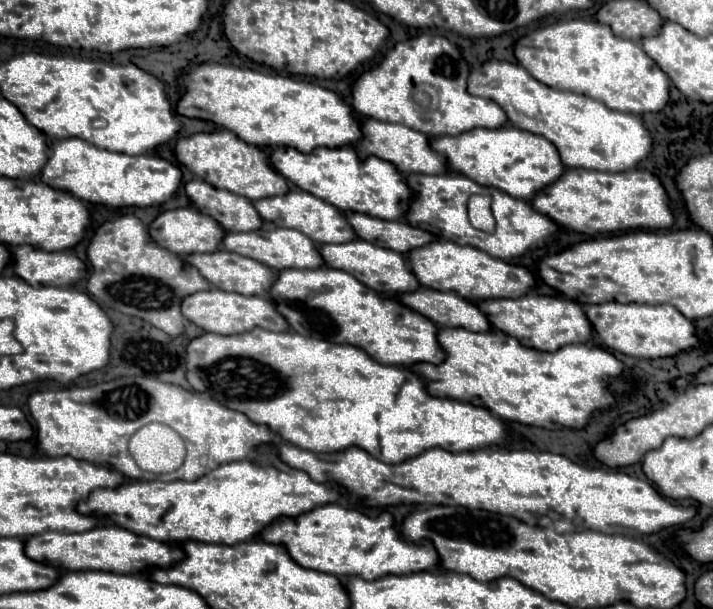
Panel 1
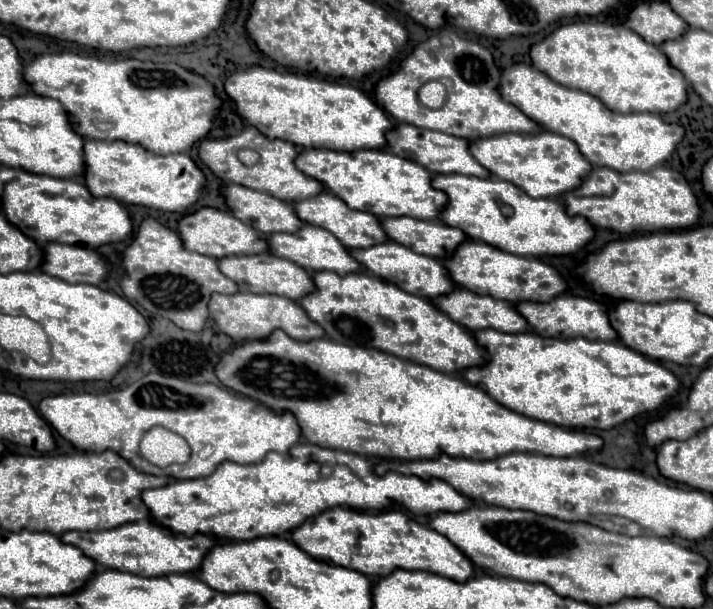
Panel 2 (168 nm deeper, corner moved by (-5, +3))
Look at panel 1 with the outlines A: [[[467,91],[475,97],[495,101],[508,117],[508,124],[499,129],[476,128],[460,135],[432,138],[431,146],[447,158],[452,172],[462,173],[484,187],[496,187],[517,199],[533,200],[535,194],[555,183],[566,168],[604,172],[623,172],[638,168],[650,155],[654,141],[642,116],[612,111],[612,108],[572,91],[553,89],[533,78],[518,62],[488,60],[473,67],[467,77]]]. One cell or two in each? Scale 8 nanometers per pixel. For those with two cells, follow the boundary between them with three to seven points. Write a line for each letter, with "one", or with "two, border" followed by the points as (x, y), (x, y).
A: two, border (508, 124), (513, 124), (524, 130), (544, 136), (556, 148), (561, 162), (566, 167)

